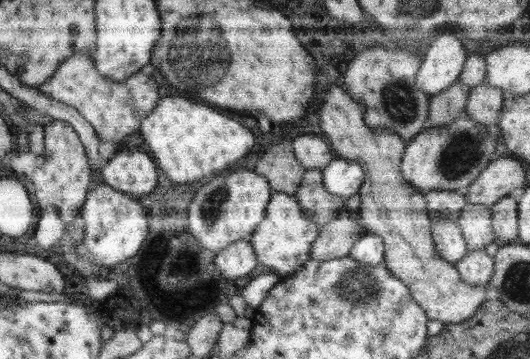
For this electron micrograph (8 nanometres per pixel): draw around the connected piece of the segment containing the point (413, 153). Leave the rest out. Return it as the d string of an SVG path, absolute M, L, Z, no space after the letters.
M467 114L456 117L452 123L444 125L440 129L432 129L428 126L422 133L418 133L406 143L404 155L401 159L402 175L408 185L416 187L422 194L428 191L436 191L436 189L458 191L458 189L467 188L490 163L492 153L496 153L496 135L495 130L482 127L480 123L474 123Z

